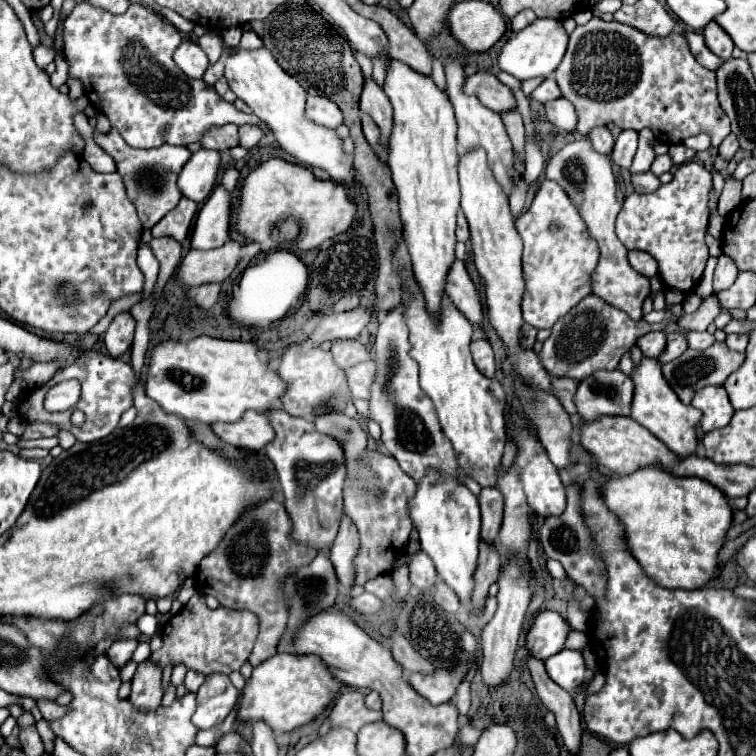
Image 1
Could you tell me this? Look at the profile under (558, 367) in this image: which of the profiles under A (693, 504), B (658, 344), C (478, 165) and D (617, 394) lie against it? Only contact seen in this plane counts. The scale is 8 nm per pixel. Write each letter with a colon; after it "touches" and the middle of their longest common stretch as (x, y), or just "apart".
A: apart
B: touches (647, 333)
C: touches (543, 366)
D: touches (596, 371)

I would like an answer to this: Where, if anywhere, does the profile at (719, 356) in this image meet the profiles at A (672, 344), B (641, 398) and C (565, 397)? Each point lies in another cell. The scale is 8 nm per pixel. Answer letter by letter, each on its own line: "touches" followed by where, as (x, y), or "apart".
A: touches (674, 359)
B: touches (671, 387)
C: apart

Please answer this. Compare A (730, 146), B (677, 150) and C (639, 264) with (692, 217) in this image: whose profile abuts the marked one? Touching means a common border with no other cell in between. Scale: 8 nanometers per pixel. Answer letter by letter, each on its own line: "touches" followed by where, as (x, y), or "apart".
A: apart
B: touches (684, 163)
C: touches (651, 255)

